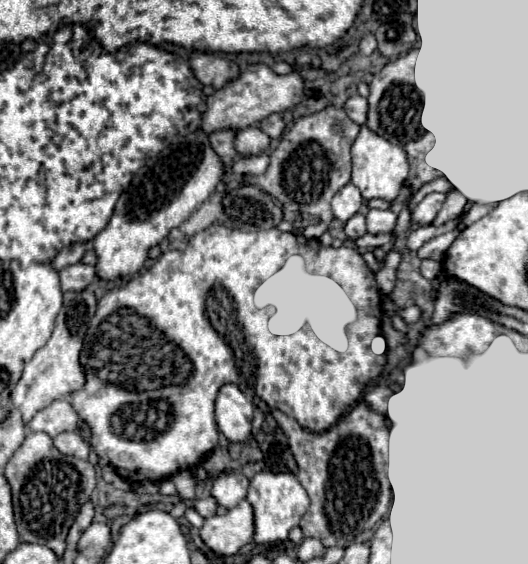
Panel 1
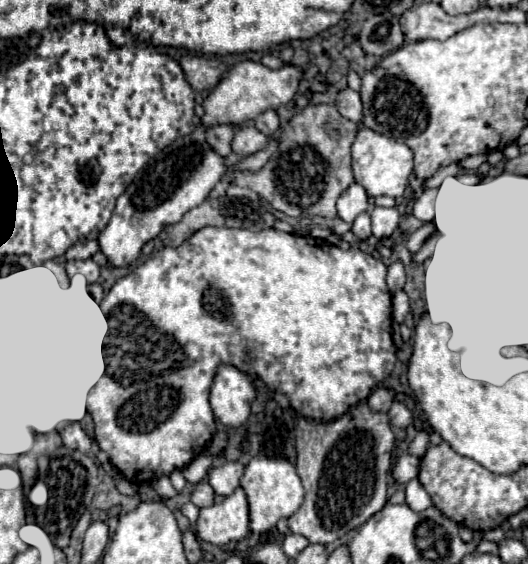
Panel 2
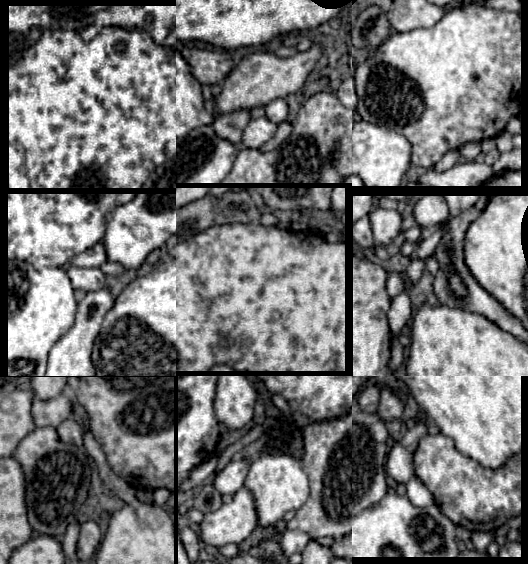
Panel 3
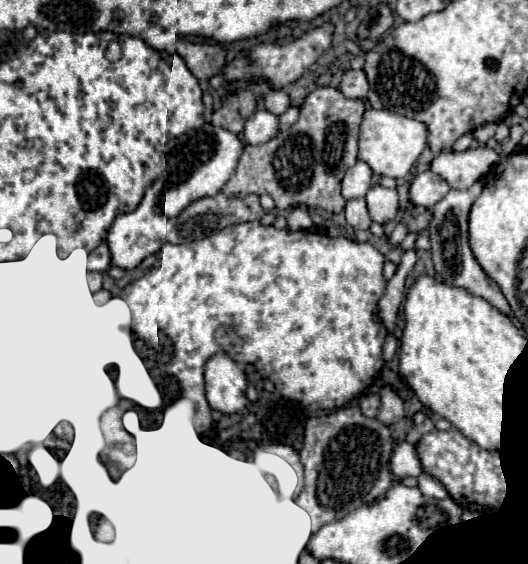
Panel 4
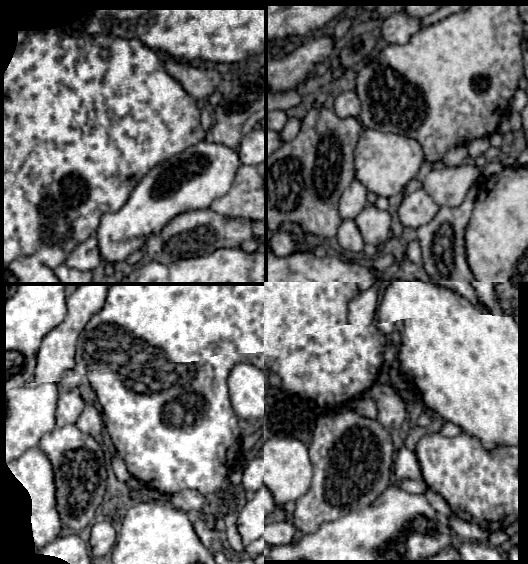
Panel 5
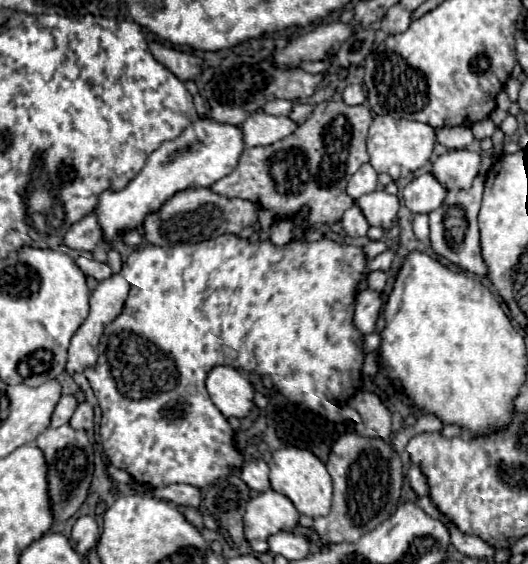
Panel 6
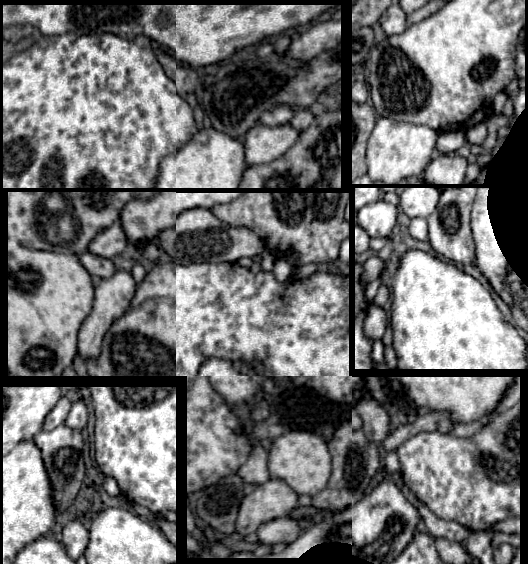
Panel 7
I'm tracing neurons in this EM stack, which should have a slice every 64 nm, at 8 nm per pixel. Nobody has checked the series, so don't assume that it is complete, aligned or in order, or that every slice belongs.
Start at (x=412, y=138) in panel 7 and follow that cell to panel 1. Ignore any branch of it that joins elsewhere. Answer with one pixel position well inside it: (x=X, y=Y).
(x=380, y=169)

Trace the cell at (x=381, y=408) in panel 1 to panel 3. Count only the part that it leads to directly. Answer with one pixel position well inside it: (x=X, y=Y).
(x=369, y=399)

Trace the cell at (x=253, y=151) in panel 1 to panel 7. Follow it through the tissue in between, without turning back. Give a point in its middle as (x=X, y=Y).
(x=263, y=145)

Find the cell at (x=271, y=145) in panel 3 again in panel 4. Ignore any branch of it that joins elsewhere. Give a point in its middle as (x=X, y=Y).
(x=291, y=116)

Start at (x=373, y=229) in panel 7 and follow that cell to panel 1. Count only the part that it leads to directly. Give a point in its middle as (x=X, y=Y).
(x=381, y=221)

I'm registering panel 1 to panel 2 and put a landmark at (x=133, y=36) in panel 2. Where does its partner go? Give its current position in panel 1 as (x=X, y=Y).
(x=131, y=33)

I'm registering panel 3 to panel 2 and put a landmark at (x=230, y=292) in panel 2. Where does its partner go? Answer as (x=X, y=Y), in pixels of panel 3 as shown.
(x=225, y=293)

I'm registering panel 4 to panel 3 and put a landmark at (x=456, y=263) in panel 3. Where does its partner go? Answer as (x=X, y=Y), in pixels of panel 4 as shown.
(x=453, y=245)

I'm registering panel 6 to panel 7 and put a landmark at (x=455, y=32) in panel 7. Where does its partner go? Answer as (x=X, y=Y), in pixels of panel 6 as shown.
(x=453, y=23)

